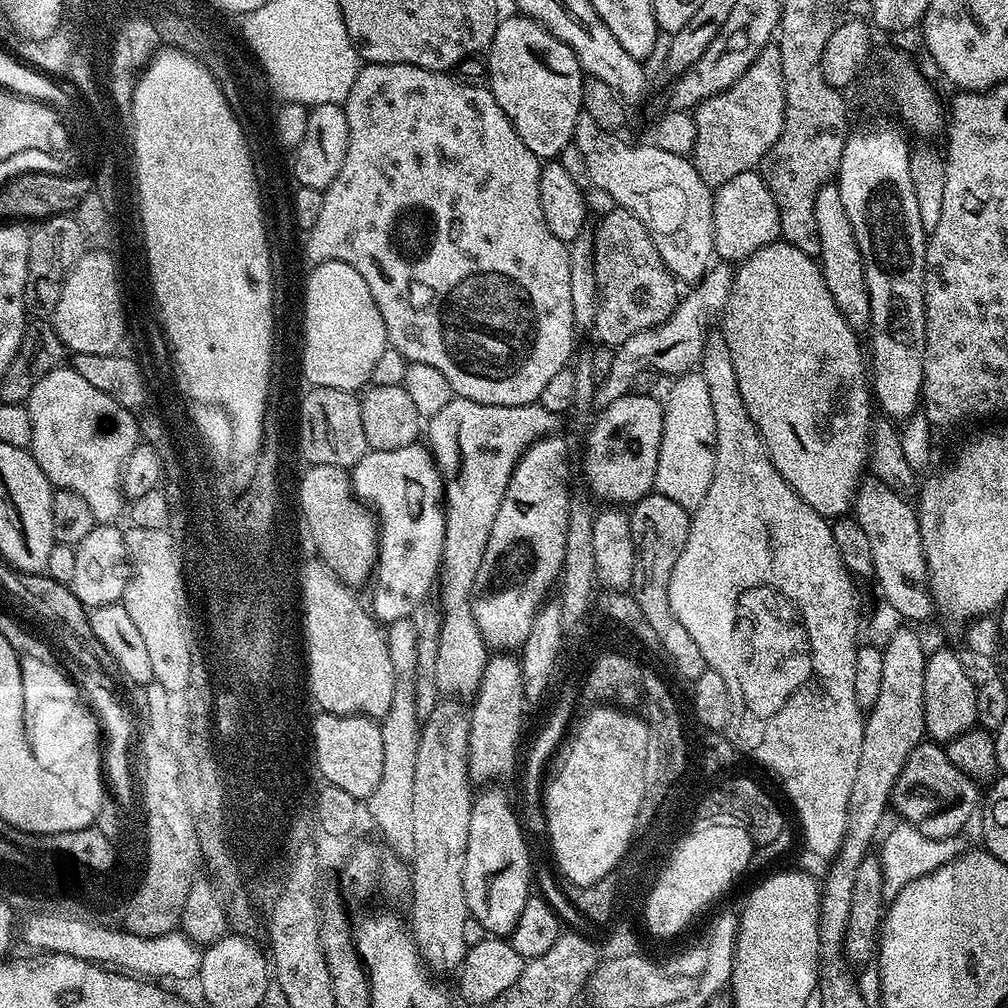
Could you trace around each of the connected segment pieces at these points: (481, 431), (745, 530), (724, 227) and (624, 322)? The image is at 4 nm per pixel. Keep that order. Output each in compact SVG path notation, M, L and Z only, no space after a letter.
M454 398L427 421L426 444L440 471L440 477L444 479L444 558L438 580L438 601L443 611L437 670L437 686L441 693L465 698L468 695L471 697L480 687L480 679L490 655L476 616L472 613L482 554L486 554L486 542L490 542L490 530L494 530L494 518L498 518L498 506L502 506L502 498L510 486L516 463L534 441L553 435L559 429L556 427L560 420L557 413L546 410L539 402L522 406L490 406Z
M709 335L698 371L710 393L710 410L714 410L714 478L710 478L710 490L706 490L706 498L702 498L702 502L691 513L692 525L686 538L686 546L678 562L674 562L674 574L670 574L668 591L670 610L674 610L674 618L682 622L682 627L690 633L690 638L694 638L698 650L702 650L702 658L706 658L708 667L718 670L718 674L722 674L726 681L726 690L730 690L730 722L726 729L729 742L738 751L745 752L750 759L757 760L762 767L769 768L780 779L785 794L792 799L792 804L796 807L805 846L814 855L821 856L824 862L828 862L842 846L846 834L850 790L854 790L854 778L858 774L858 757L862 754L862 734L866 719L854 694L854 658L858 639L856 640L856 592L852 589L853 577L842 562L840 551L834 542L832 524L825 517L819 516L813 508L806 506L806 502L802 502L802 498L798 498L796 491L788 485L786 478L778 474L758 426L754 426L754 418L750 418L750 410L746 410L746 402L742 402L742 390L738 390L738 374L734 374L734 362L730 358L730 350L723 335Z
M753 170L746 174L737 174L730 182L715 189L714 202L714 246L715 255L724 262L744 261L747 256L762 250L762 246L777 243L781 239L778 202L770 194L764 177Z
M616 206L594 228L596 241L596 273L598 274L598 314L594 336L604 346L626 342L642 330L650 330L670 314L678 303L678 281L662 262L662 254L654 246L646 226L634 214Z

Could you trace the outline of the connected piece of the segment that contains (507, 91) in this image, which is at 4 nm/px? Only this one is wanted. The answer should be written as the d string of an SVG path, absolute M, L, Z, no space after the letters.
M523 14L505 15L496 27L492 45L486 49L488 80L486 86L494 94L498 106L510 118L518 138L526 147L547 162L559 157L560 151L572 143L584 103L582 90L586 73L574 50L566 46L537 20Z

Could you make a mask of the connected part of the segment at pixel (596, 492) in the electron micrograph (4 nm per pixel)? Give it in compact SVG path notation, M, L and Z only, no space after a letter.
M655 395L623 396L618 398L618 402L610 402L610 406L599 409L598 415L591 421L593 424L588 432L588 445L584 448L584 478L582 480L597 501L607 502L612 506L631 506L655 489L658 454L662 446L662 430L664 429L664 406L659 399L657 401L656 399Z

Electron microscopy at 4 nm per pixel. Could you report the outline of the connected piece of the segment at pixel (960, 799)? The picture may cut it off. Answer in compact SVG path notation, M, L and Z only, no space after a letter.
M921 742L906 758L906 766L902 766L902 774L892 787L890 804L903 823L912 824L926 839L948 839L963 833L964 823L975 812L977 815L982 792L976 788L977 781L958 770L939 743Z

